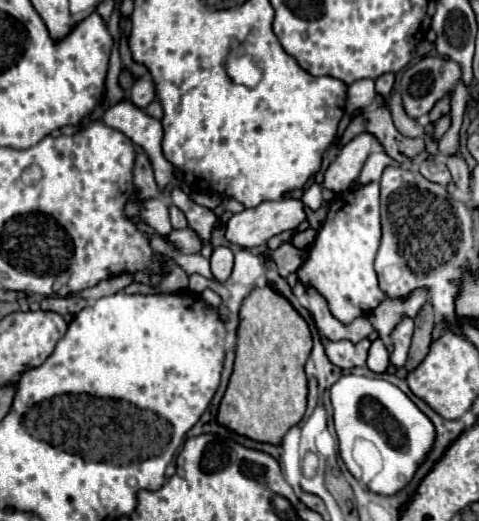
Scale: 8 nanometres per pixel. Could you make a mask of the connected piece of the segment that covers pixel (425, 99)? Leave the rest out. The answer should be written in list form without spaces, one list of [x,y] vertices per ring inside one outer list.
[[[424,57],[410,65],[402,73],[398,87],[406,113],[412,119],[430,113],[434,103],[454,89],[460,75],[460,65],[444,57]]]

